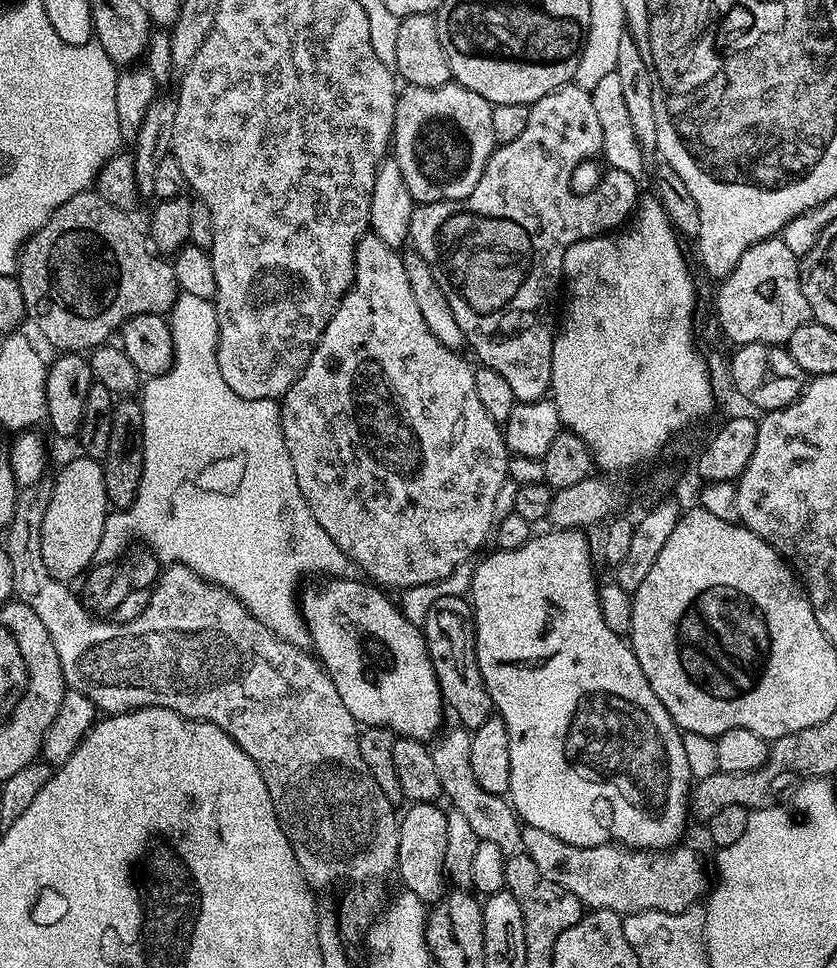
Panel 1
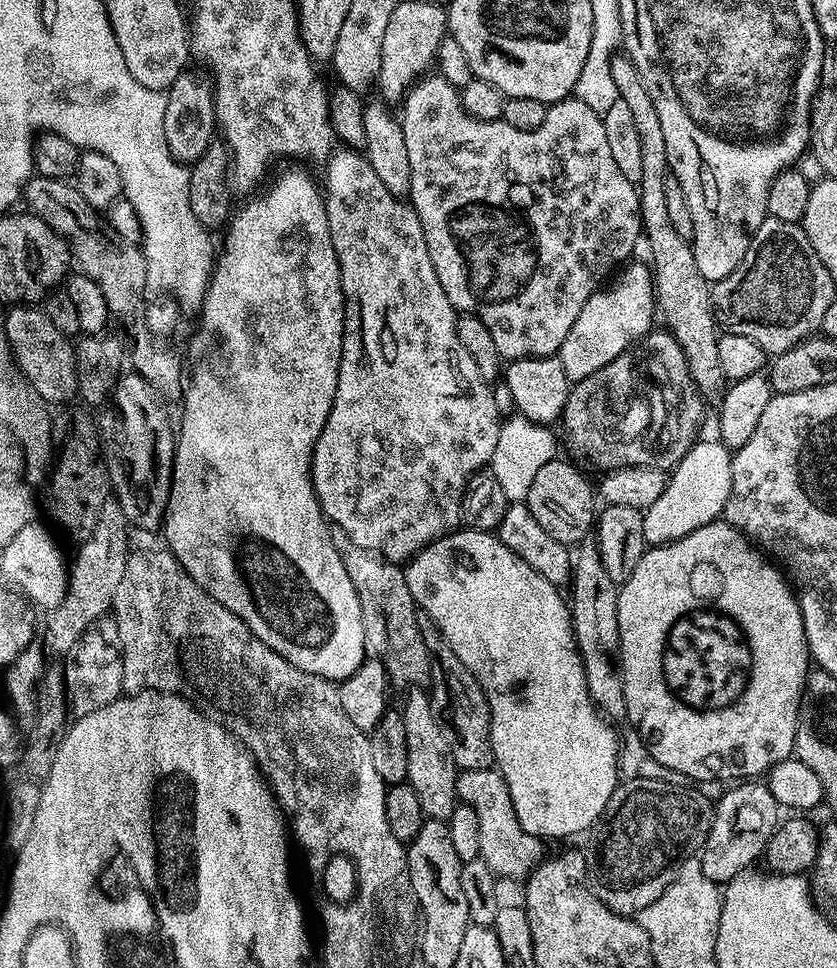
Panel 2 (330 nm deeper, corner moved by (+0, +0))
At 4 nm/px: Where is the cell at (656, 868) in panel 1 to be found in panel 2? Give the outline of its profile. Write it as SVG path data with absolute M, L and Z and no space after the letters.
M479 768L469 772L461 771L456 778L456 795L478 814L482 834L481 857L498 878L520 880L531 876L545 859L545 841L539 836L526 834L516 816L515 804L504 777L492 768Z

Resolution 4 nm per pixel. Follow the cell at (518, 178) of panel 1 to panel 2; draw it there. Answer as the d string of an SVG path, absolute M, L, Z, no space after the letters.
M439 74L421 76L404 97L402 107L404 112L400 125L402 134L406 134L406 151L410 153L408 196L412 209L422 222L426 246L430 250L430 262L434 262L434 270L438 274L438 282L442 282L442 290L446 290L446 298L450 298L452 307L461 313L477 316L486 322L486 330L494 334L494 346L498 346L498 354L505 361L524 360L527 356L556 356L562 342L566 342L566 334L570 334L570 326L578 322L582 306L586 306L588 299L635 253L636 243L642 238L640 193L637 185L632 184L614 162L610 142L606 139L603 115L590 110L586 102L569 98L558 100L549 107L546 122L542 122L538 130L514 130L514 126L507 124L503 118L480 120L464 111L460 89L446 82L446 78Z

